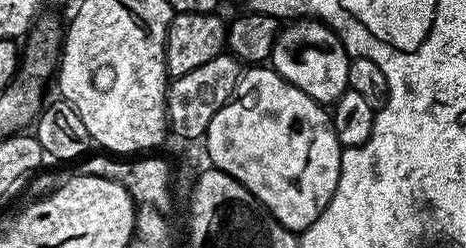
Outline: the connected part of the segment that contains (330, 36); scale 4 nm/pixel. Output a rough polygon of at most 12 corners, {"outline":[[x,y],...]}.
{"outline":[[319,20],[274,40],[270,66],[310,100],[348,90],[348,49]]}

